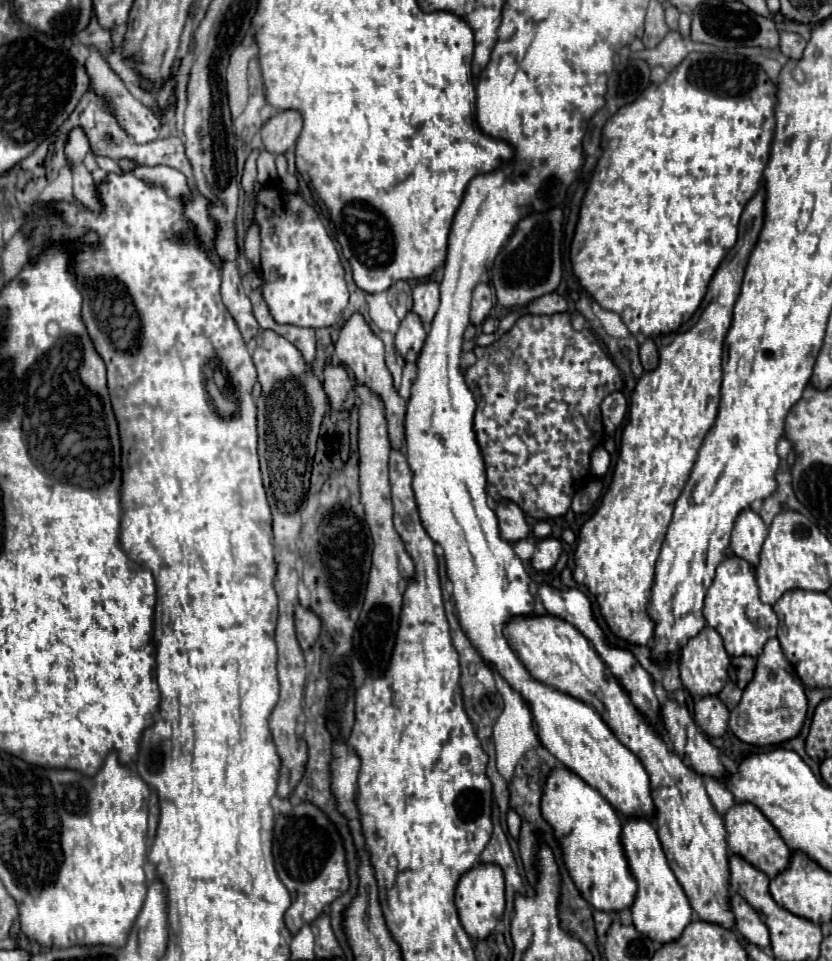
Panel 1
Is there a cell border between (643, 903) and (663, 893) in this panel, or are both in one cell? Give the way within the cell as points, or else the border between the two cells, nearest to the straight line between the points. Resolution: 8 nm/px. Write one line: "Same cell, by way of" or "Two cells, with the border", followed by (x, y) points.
Same cell, by way of (658, 908)

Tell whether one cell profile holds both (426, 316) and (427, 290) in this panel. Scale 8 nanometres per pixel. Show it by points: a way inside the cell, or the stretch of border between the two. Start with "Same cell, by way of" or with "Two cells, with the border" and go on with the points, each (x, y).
Same cell, by way of (427, 315)

